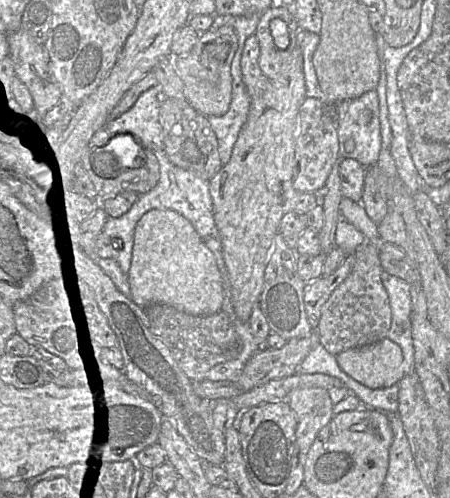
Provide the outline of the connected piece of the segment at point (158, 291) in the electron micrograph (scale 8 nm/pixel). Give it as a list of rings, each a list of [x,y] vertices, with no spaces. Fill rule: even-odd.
[[[152,209],[140,218],[128,278],[132,301],[141,308],[164,304],[193,316],[221,311],[223,284],[214,255],[191,222],[174,210]]]

